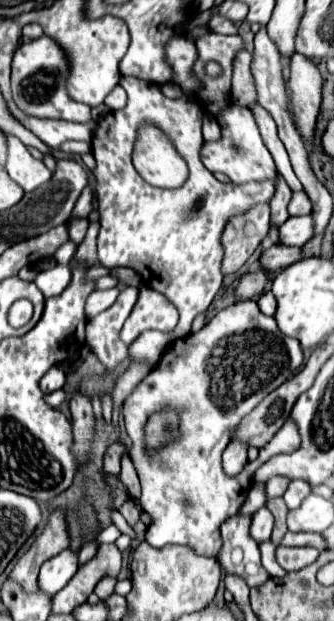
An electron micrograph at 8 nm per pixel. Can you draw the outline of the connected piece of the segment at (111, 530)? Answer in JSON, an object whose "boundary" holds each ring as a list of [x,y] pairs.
{"boundary":[[[111,524],[97,536],[96,542],[98,544],[115,543],[120,535],[121,532],[117,529],[117,527],[114,524]]]}

